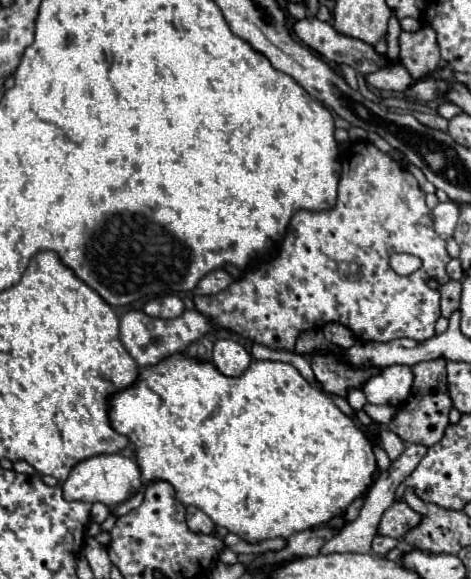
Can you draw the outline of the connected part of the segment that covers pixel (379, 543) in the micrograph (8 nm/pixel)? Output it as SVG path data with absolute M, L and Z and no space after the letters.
M375 535L373 539L373 553L377 555L385 555L387 551L391 551L393 547L397 545L397 539L391 539L391 537L381 537L381 535Z

